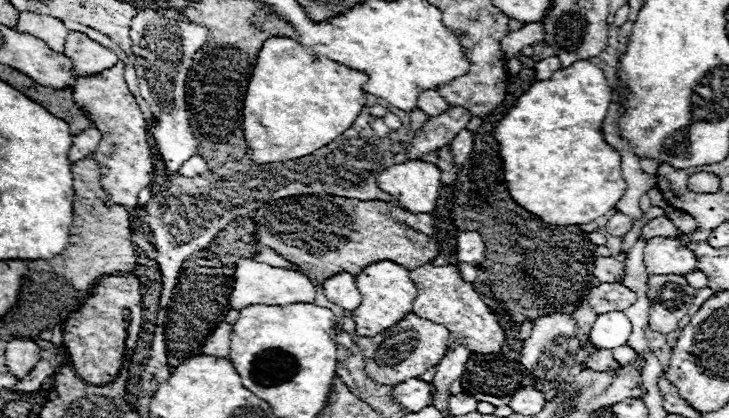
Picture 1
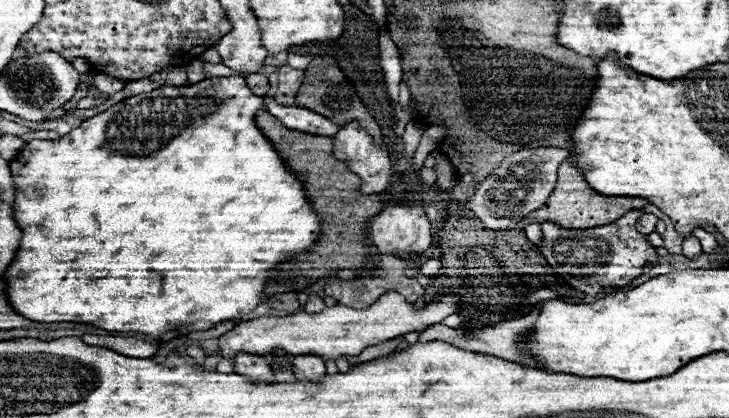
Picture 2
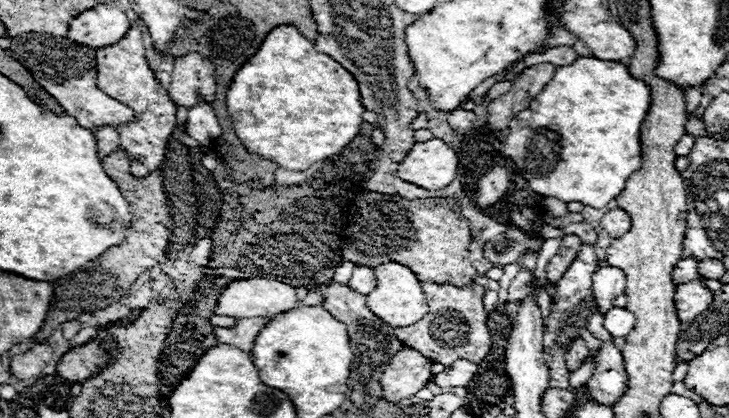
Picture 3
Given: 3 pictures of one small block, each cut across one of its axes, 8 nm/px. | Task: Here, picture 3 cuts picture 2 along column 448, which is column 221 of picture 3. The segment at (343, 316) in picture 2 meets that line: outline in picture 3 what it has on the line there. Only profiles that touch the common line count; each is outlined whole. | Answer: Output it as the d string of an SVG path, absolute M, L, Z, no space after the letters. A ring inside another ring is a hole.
M250 278L234 280L226 286L218 298L214 314L232 316L232 318L258 318L258 316L276 316L280 312L292 310L298 306L296 290L278 280Z

